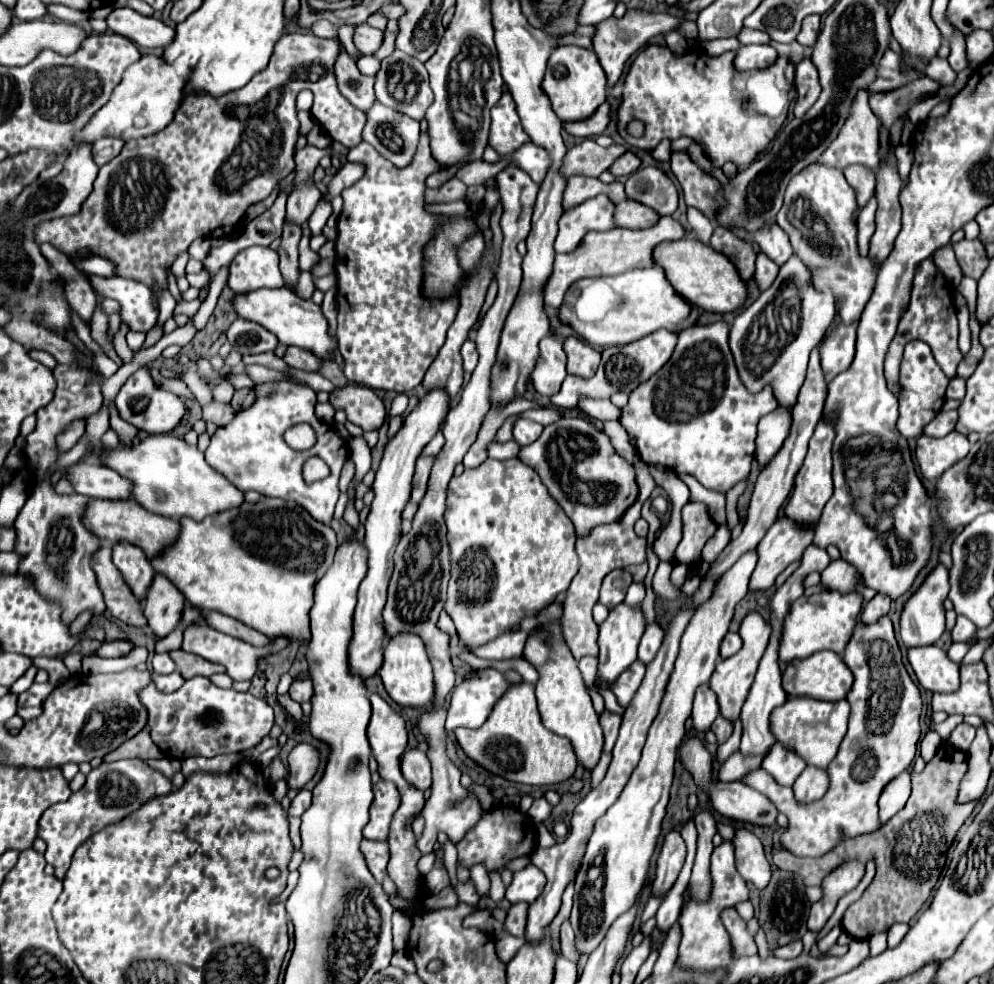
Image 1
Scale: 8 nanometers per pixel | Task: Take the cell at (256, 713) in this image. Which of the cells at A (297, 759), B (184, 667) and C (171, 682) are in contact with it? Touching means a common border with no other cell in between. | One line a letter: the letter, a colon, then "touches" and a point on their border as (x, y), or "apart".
A: apart
B: touches (197, 675)
C: touches (164, 691)

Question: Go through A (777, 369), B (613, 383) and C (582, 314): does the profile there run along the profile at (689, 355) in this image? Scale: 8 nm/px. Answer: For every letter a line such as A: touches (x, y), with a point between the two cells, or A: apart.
A: touches (751, 391)
B: touches (659, 368)
C: touches (687, 328)

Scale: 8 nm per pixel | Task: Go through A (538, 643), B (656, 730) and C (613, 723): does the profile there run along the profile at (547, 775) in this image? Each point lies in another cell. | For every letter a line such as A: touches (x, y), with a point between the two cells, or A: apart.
A: touches (550, 729)
B: apart
C: apart

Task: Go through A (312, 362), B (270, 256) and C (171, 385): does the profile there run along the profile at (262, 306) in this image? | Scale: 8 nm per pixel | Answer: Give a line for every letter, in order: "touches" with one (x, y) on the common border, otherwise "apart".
A: touches (306, 350)
B: touches (260, 289)
C: apart

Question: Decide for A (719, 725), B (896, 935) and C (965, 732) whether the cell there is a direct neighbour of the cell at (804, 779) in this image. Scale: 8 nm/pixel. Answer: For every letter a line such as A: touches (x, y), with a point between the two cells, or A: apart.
A: apart
B: apart
C: apart

